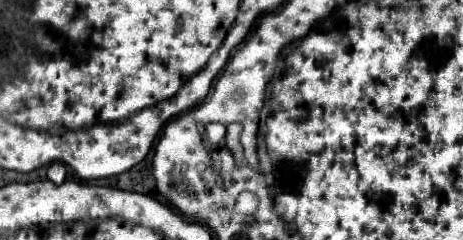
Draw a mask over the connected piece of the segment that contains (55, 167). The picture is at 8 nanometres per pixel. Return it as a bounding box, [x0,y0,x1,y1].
[47,162,67,184]

